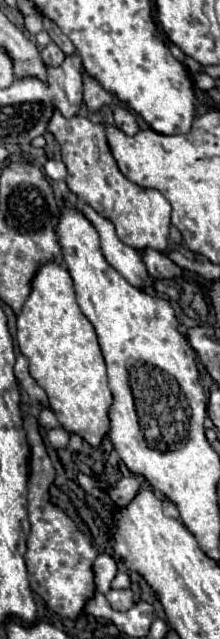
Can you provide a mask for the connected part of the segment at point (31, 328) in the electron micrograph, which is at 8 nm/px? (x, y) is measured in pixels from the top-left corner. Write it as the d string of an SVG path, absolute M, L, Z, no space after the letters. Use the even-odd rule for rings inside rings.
M46 262L36 270L30 282L30 296L17 315L16 327L16 341L30 362L30 376L46 390L50 408L62 428L78 434L96 448L108 432L106 412L112 394L96 332L80 312L72 276L64 266Z

